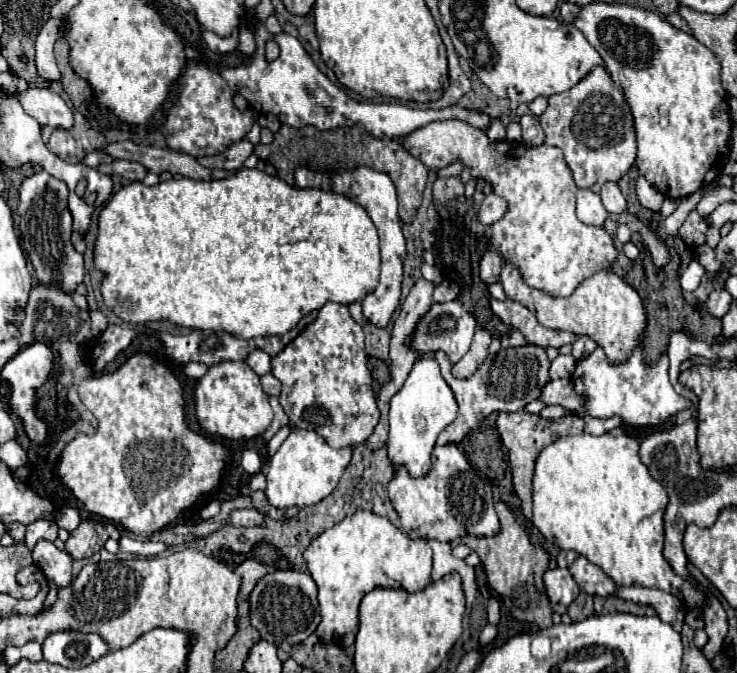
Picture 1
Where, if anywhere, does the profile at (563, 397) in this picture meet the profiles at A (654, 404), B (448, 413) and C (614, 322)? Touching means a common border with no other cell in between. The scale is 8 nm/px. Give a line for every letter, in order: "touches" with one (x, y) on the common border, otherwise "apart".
A: touches (579, 393)
B: apart
C: apart

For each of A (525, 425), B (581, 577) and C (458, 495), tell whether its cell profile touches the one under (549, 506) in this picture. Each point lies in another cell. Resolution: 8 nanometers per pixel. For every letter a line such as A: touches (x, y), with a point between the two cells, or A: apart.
A: touches (532, 479)
B: touches (601, 568)
C: apart

